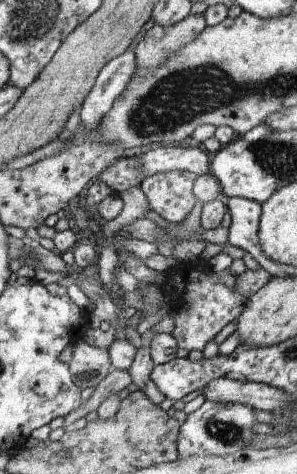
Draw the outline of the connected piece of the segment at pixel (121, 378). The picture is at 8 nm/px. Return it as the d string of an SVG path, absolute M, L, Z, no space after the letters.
M116 369L114 372L110 372L99 385L95 386L95 390L90 398L85 400L85 403L83 403L79 409L75 409L75 411L72 411L67 415L64 419L65 423L63 427L68 430L72 423L75 423L77 419L89 415L91 411L98 411L103 401L105 401L109 395L123 391L123 389L129 387L131 383L134 382L130 370Z

